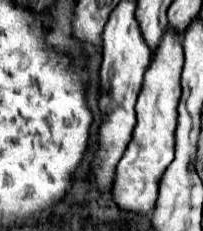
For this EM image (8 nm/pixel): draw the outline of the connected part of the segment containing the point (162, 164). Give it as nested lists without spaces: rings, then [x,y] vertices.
[[[168,30],[144,74],[142,92],[136,104],[136,128],[116,168],[112,200],[124,212],[146,214],[154,208],[158,196],[158,180],[162,178],[162,172],[168,168],[168,164],[174,160],[174,130],[178,116],[176,108],[180,102],[182,64],[184,64],[184,50],[180,38],[172,30]]]

